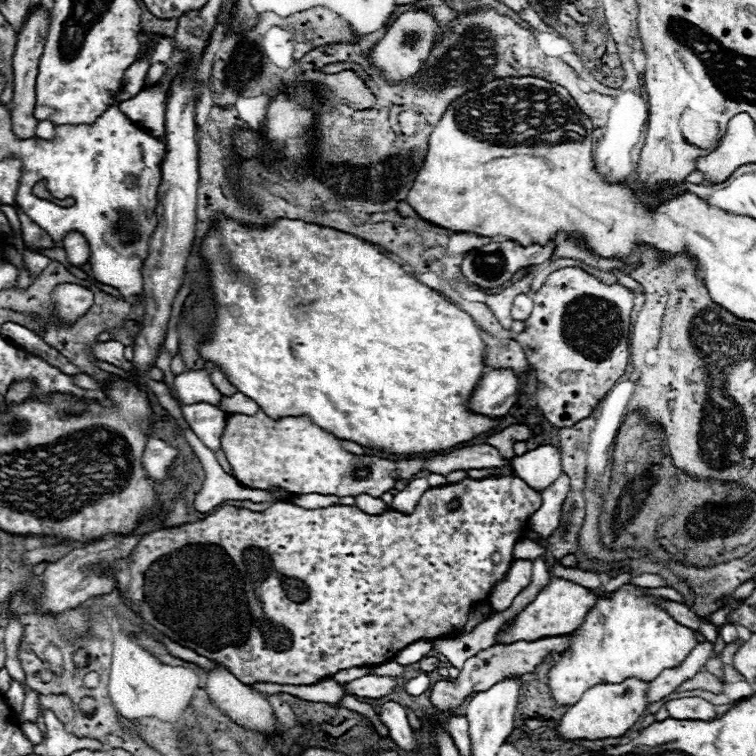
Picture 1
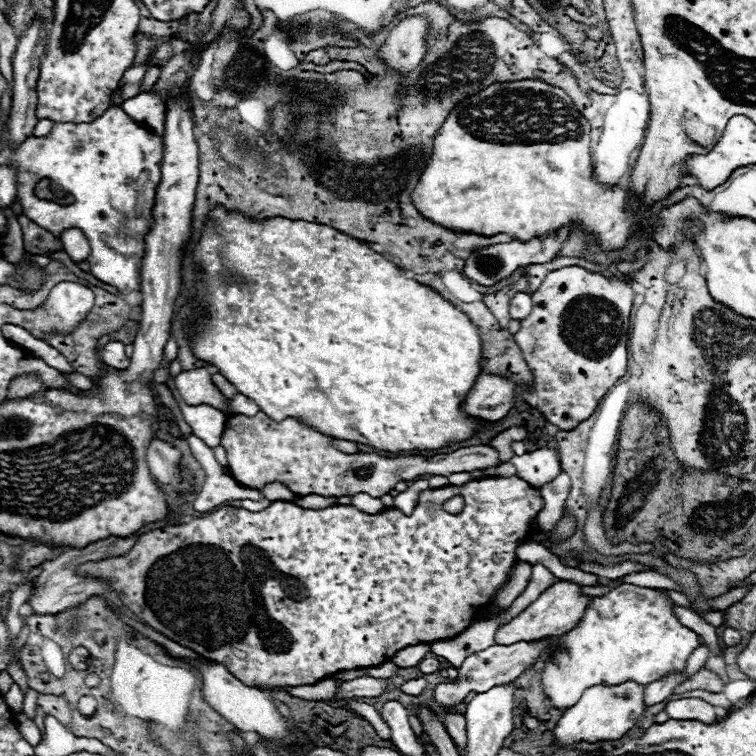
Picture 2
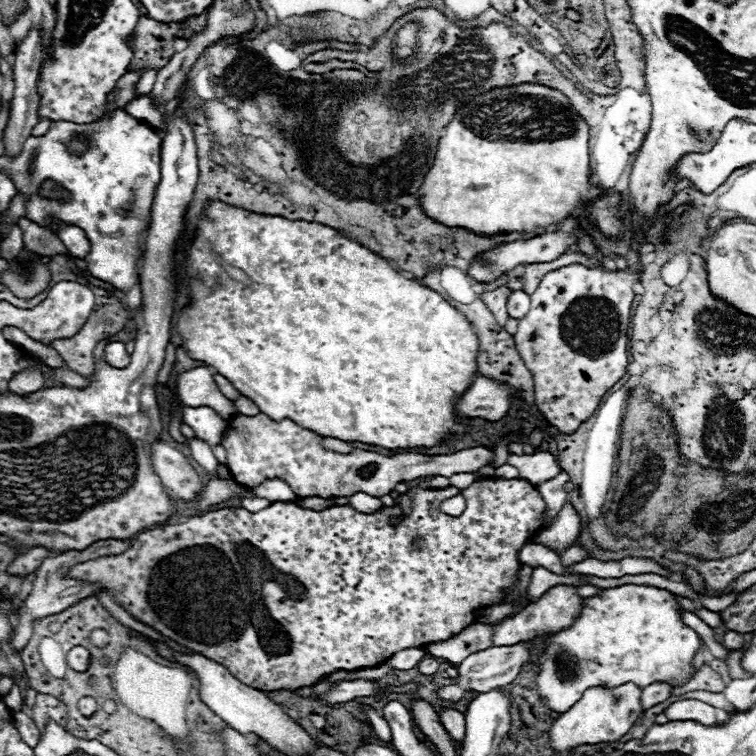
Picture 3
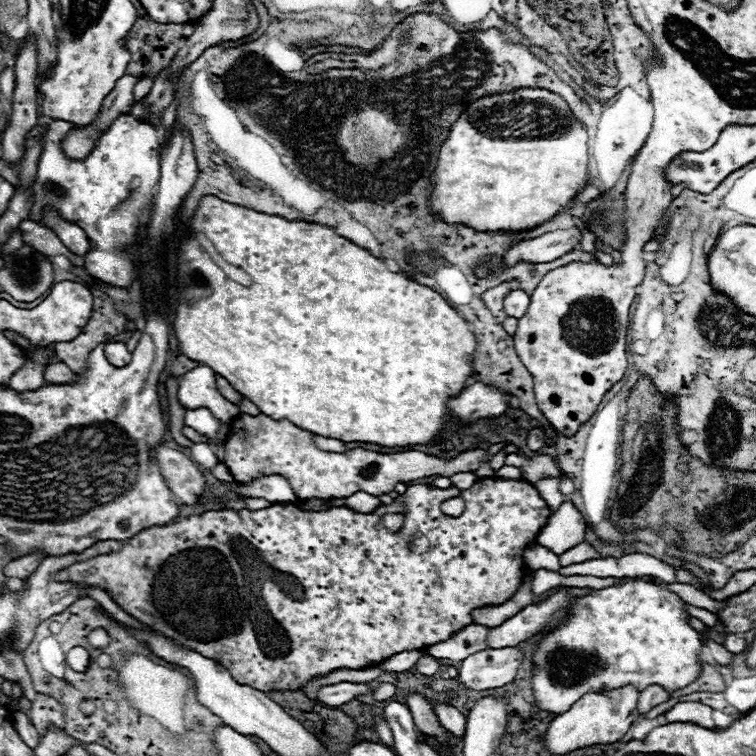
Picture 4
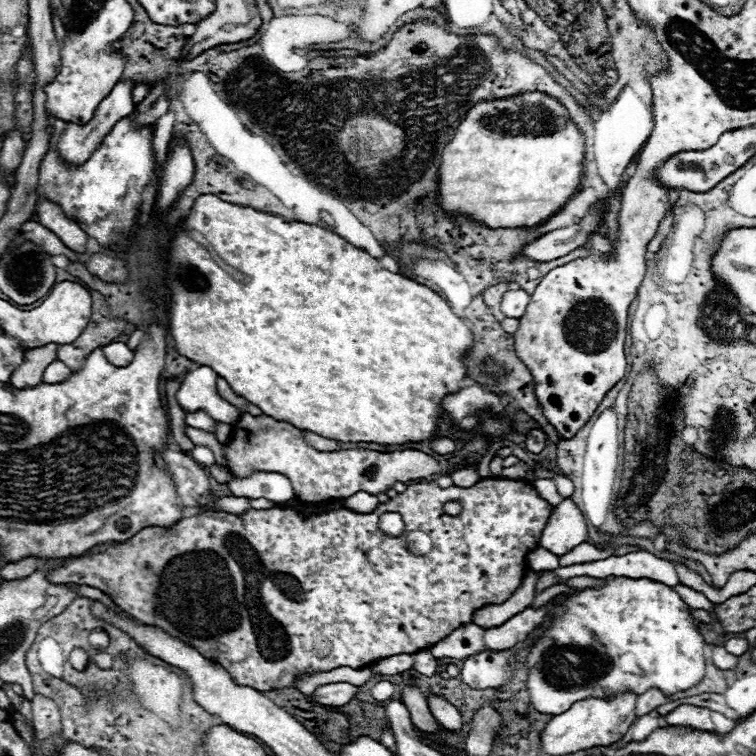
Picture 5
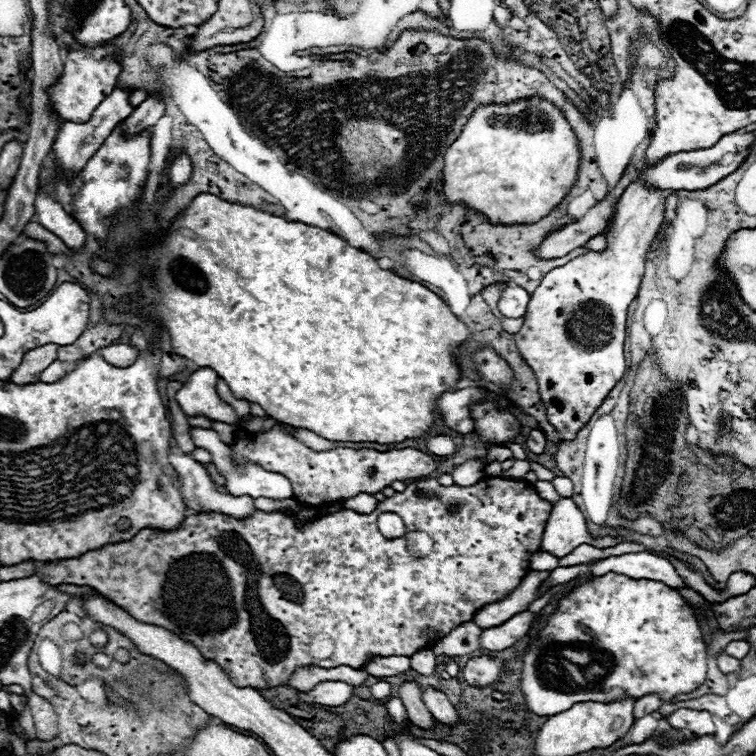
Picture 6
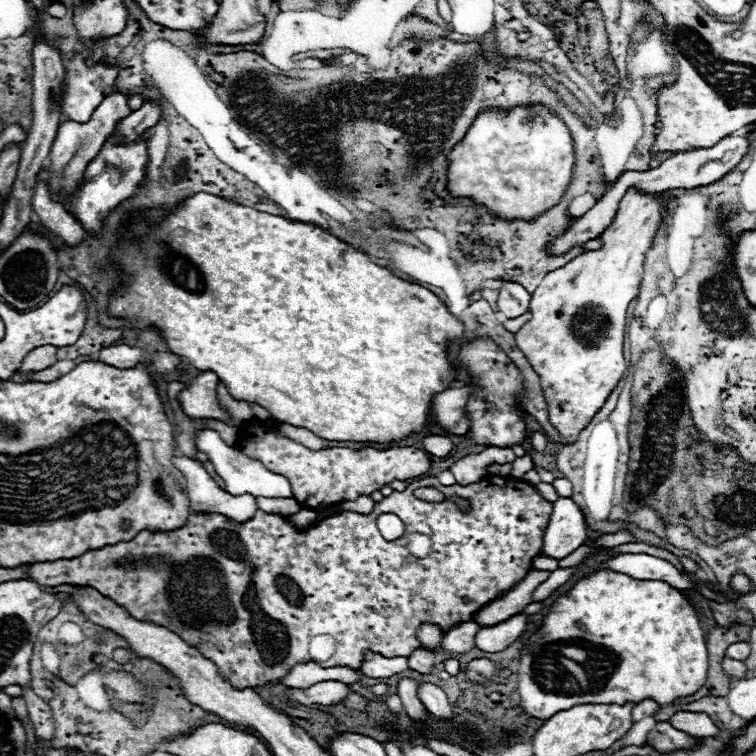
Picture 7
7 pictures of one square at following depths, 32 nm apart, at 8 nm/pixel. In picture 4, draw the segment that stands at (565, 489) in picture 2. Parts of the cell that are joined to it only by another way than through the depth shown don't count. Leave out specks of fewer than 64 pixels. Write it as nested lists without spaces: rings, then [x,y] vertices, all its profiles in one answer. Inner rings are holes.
[[[544,478],[544,480],[538,480],[534,484],[534,488],[538,490],[538,494],[548,502],[550,510],[554,512],[566,498],[558,492],[558,480],[556,478]]]

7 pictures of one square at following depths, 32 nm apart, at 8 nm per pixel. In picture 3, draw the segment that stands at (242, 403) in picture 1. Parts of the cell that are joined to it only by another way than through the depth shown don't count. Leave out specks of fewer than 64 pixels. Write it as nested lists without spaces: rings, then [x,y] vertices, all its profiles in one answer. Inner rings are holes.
[[[240,396],[240,398],[234,402],[234,406],[236,406],[236,410],[238,410],[240,414],[246,414],[246,416],[256,416],[256,414],[260,412],[258,406],[256,406],[252,400],[244,398],[244,396]]]

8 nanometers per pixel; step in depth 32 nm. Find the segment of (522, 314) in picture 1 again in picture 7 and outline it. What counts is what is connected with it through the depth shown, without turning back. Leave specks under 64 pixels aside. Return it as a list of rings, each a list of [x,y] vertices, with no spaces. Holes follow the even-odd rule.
[[[502,280],[502,286],[498,290],[498,304],[496,308],[506,316],[506,318],[518,318],[528,312],[530,306],[530,294],[520,286],[518,282]]]

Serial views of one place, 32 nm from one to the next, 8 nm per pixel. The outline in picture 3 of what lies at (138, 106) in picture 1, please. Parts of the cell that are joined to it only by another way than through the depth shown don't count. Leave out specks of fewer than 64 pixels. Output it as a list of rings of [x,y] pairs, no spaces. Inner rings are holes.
[[[140,96],[140,98],[134,98],[128,106],[126,106],[126,112],[132,114],[132,118],[140,120],[140,122],[146,122],[150,124],[152,128],[162,128],[164,124],[164,116],[162,116],[162,110],[156,110],[150,102],[148,96]]]

